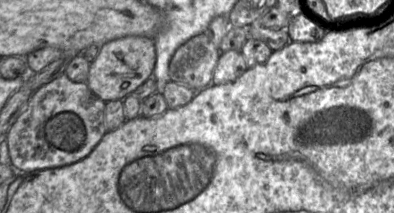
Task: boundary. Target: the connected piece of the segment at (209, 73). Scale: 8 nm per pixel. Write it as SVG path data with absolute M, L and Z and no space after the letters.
M206 31L193 36L174 52L169 63L170 79L199 91L212 84L220 54Z

